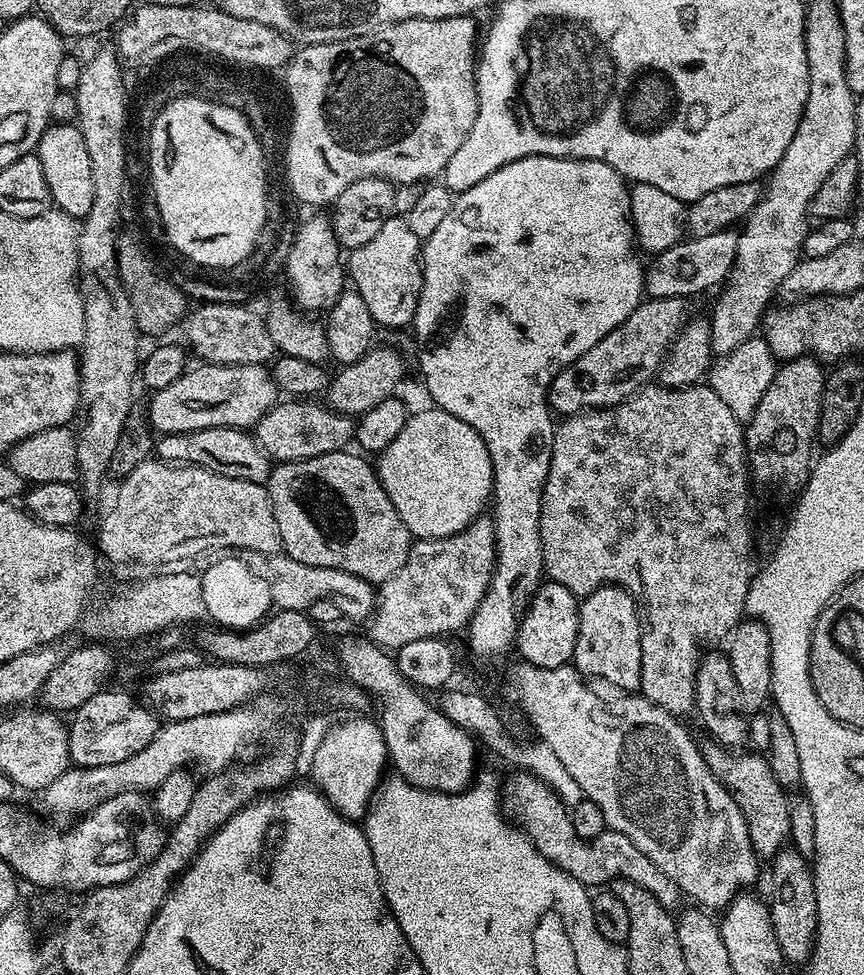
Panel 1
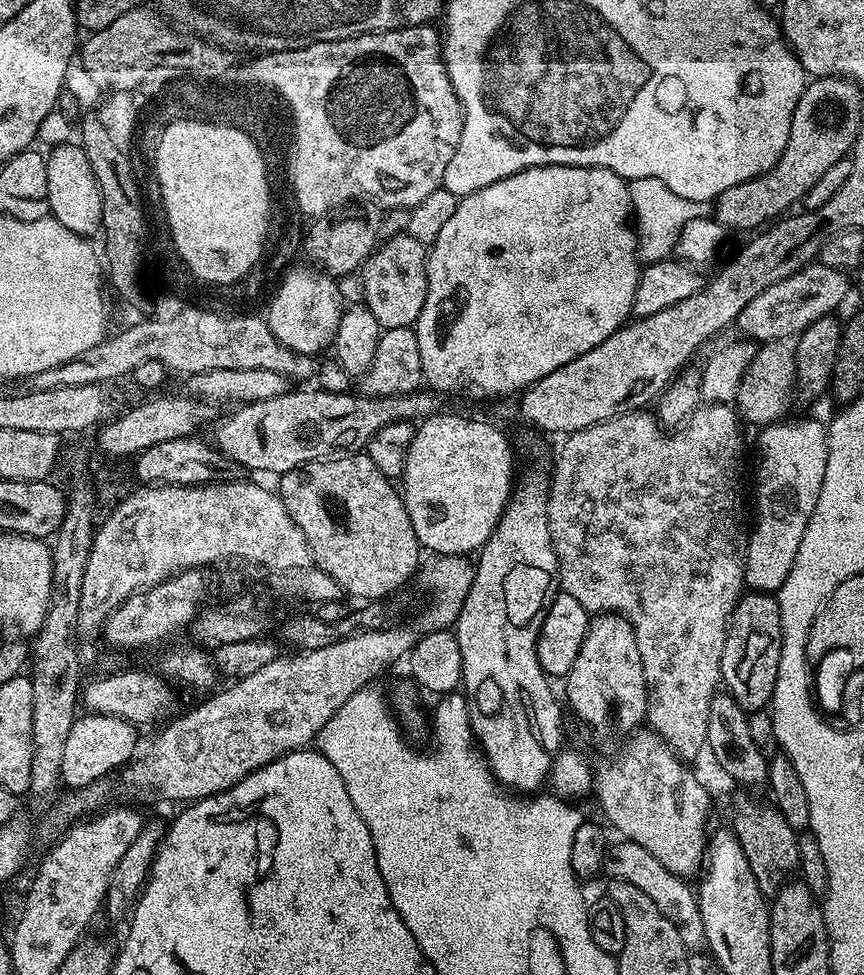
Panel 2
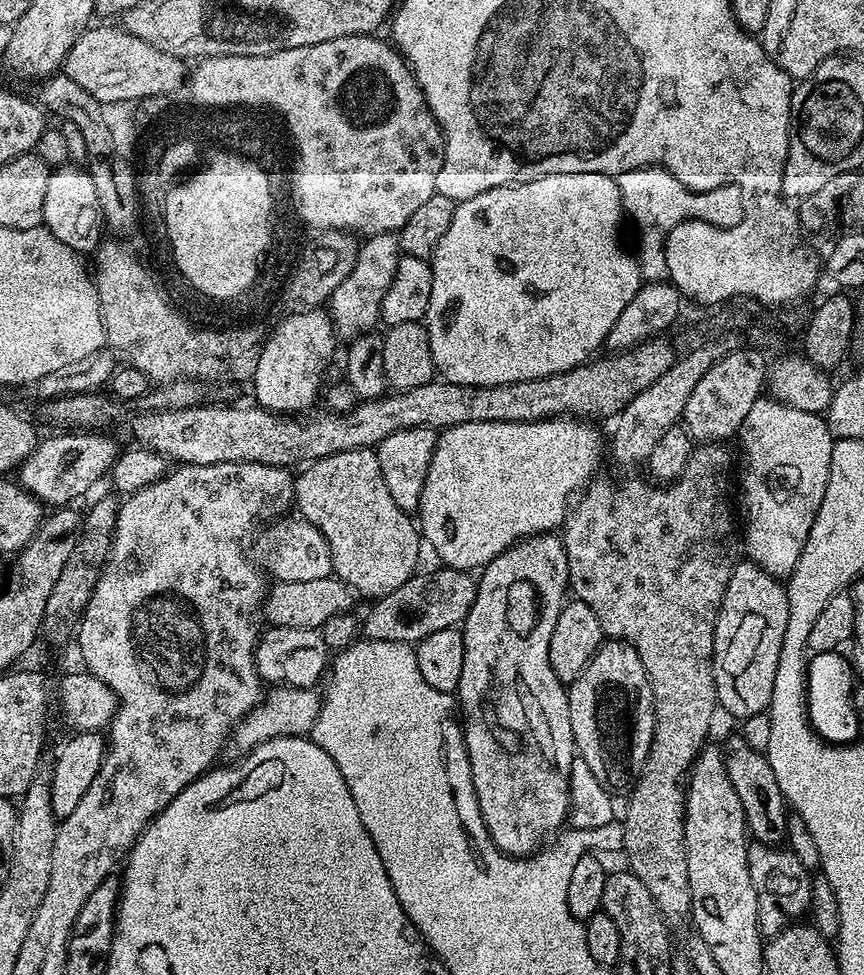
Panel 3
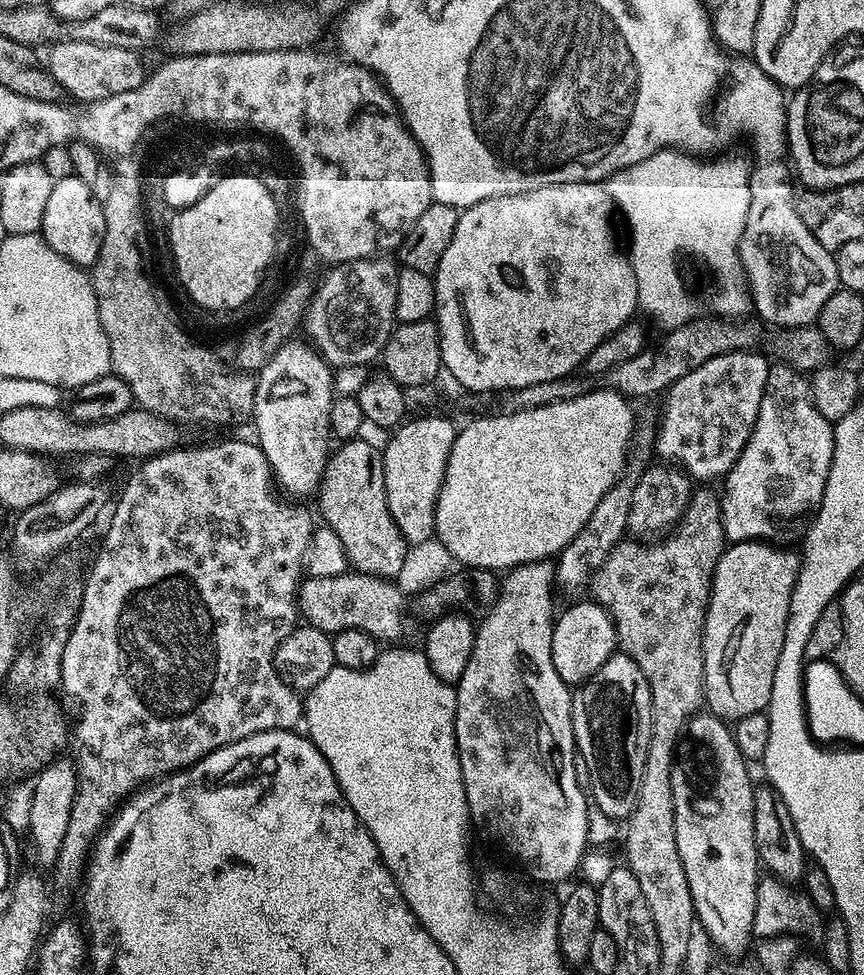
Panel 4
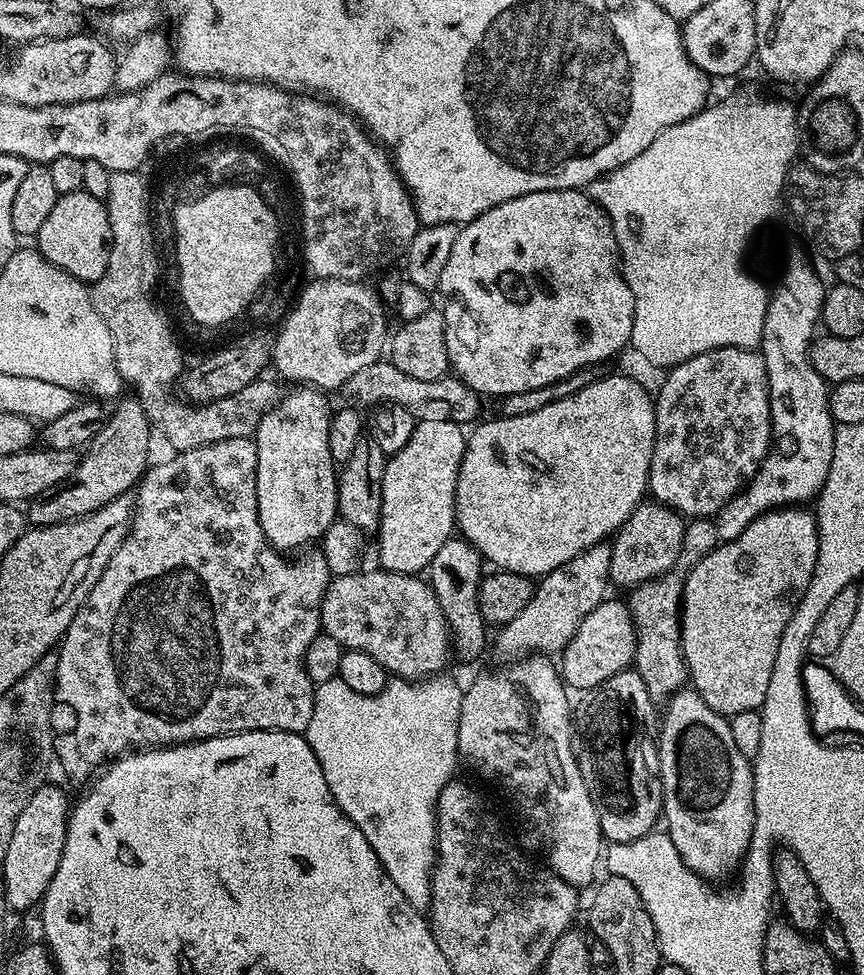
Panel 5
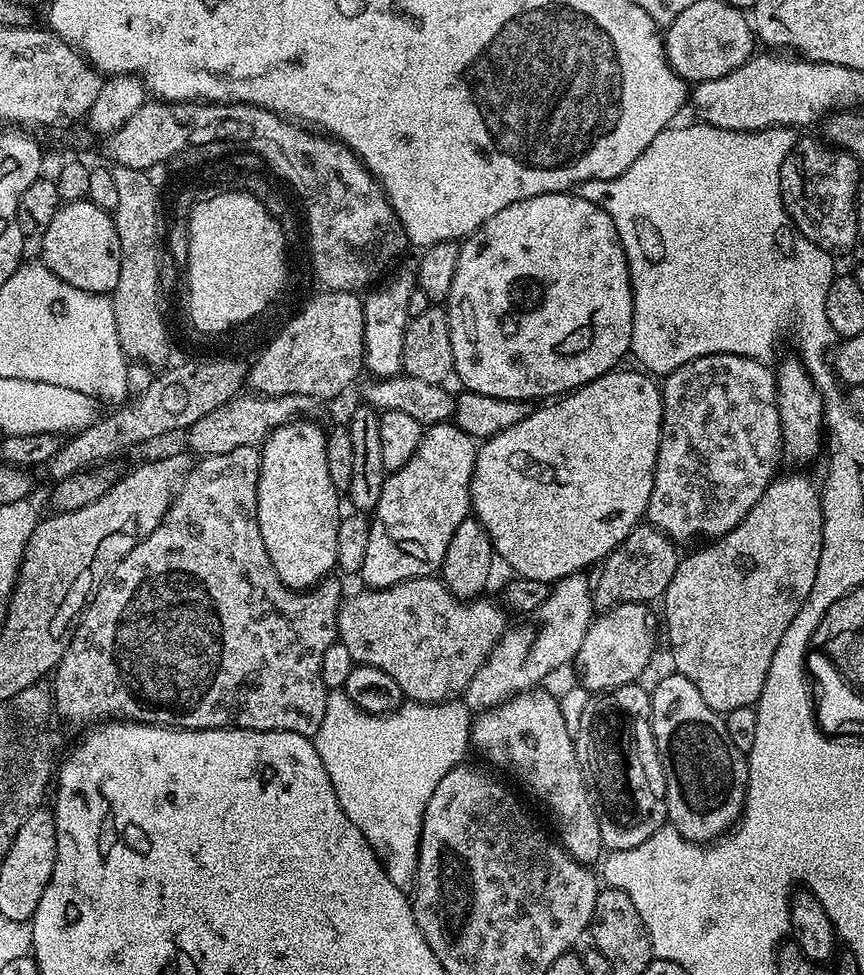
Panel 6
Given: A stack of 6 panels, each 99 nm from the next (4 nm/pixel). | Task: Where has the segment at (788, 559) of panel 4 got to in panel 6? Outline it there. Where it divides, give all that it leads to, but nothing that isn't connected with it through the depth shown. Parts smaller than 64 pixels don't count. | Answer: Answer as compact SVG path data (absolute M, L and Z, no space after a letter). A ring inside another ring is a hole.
M802 476L780 479L773 479L738 527L713 539L709 548L685 555L662 597L675 671L690 678L698 686L698 694L702 694L706 706L721 714L751 708L760 699L774 650L778 650L782 634L786 634L790 622L802 610L802 602L806 602L806 594L814 586L814 574L818 574L824 525L820 492L817 485L815 488Z

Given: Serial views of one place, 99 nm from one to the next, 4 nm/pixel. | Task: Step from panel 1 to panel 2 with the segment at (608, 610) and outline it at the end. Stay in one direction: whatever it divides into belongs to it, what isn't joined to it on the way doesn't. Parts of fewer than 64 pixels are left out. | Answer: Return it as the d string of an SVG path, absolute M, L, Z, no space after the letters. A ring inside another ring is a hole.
M614 612L596 614L588 621L586 638L574 666L568 671L564 692L572 712L600 740L627 737L645 723L648 715L648 691L638 654L638 638L624 616Z

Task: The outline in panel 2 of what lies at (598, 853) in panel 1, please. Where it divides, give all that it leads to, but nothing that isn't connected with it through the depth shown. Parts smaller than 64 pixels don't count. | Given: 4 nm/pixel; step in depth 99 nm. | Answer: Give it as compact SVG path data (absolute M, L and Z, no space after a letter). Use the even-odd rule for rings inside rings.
M631 842L619 843L613 843L609 847L602 869L603 875L614 880L630 882L630 886L638 886L638 890L642 890L642 894L647 894L654 902L654 906L658 906L658 910L662 910L662 914L670 918L670 922L674 922L678 938L682 938L685 948L695 950L696 947L701 947L704 944L704 927L700 901L693 885L691 888L688 885L691 883L685 877L676 876L670 870L666 870L666 866L662 866L662 862L658 862L658 858L650 854L650 850Z

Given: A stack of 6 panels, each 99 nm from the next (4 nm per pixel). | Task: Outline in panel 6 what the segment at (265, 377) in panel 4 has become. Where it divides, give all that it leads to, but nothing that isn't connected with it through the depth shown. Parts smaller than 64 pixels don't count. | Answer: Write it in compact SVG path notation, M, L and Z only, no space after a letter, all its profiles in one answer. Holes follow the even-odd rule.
M297 418L275 428L260 448L260 477L258 478L258 530L262 530L262 542L266 546L266 554L270 554L270 562L278 574L278 578L287 588L308 590L320 583L329 575L328 571L336 568L336 551L338 550L338 526L342 519L340 512L341 493L336 491L334 482L330 482L330 466L326 466L326 432L322 427L311 424L308 418Z

